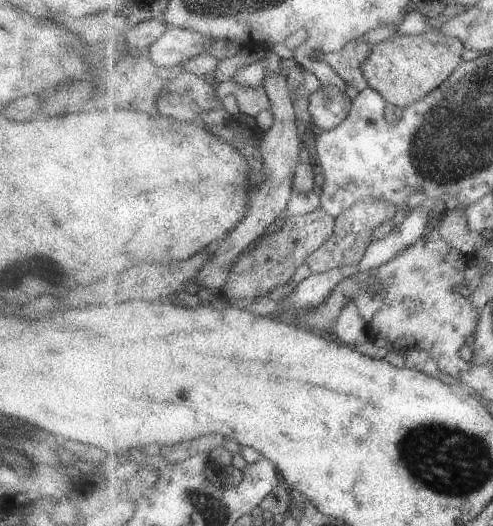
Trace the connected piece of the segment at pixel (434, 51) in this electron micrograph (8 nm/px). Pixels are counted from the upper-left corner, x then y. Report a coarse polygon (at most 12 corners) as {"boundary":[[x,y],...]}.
{"boundary":[[459,37],[380,42],[363,67],[385,103],[405,109],[465,60]]}

